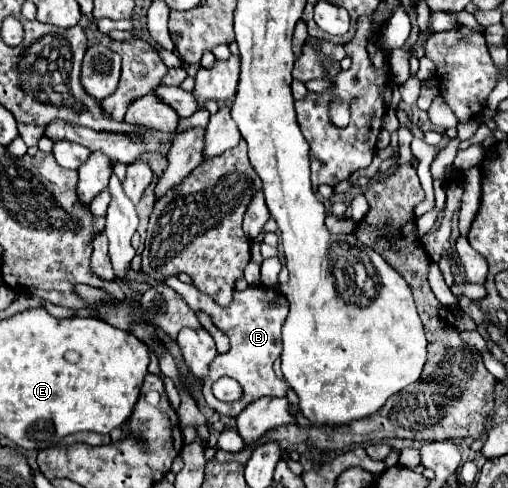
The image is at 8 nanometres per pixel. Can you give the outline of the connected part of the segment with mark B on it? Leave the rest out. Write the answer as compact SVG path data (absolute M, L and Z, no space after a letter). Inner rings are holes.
M176 277L166 279L166 285L170 285L174 291L178 291L194 311L208 313L212 323L230 337L230 343L232 343L230 351L224 355L216 355L216 359L208 367L210 369L208 375L204 377L204 399L206 399L208 407L218 411L222 417L236 417L248 403L252 403L260 397L266 397L266 395L286 397L286 391L290 385L284 379L278 379L272 369L274 361L282 353L280 329L282 329L282 323L288 315L288 301L280 291L274 291L272 287L264 287L264 285L246 287L244 291L234 291L232 303L228 307L220 307L212 297L202 295L194 285L186 285L182 281L176 281ZM222 375L228 375L242 385L244 397L240 401L222 403L212 395L212 385Z

